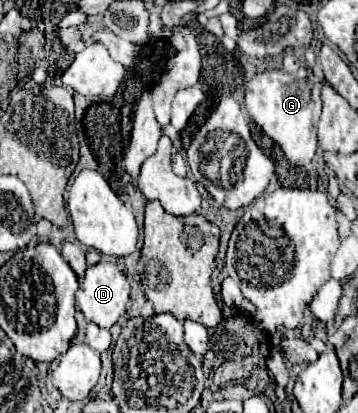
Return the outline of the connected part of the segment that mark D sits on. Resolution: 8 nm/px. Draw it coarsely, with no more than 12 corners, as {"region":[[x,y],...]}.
{"region":[[114,260],[86,270],[76,304],[102,328],[126,314],[130,282]]}

